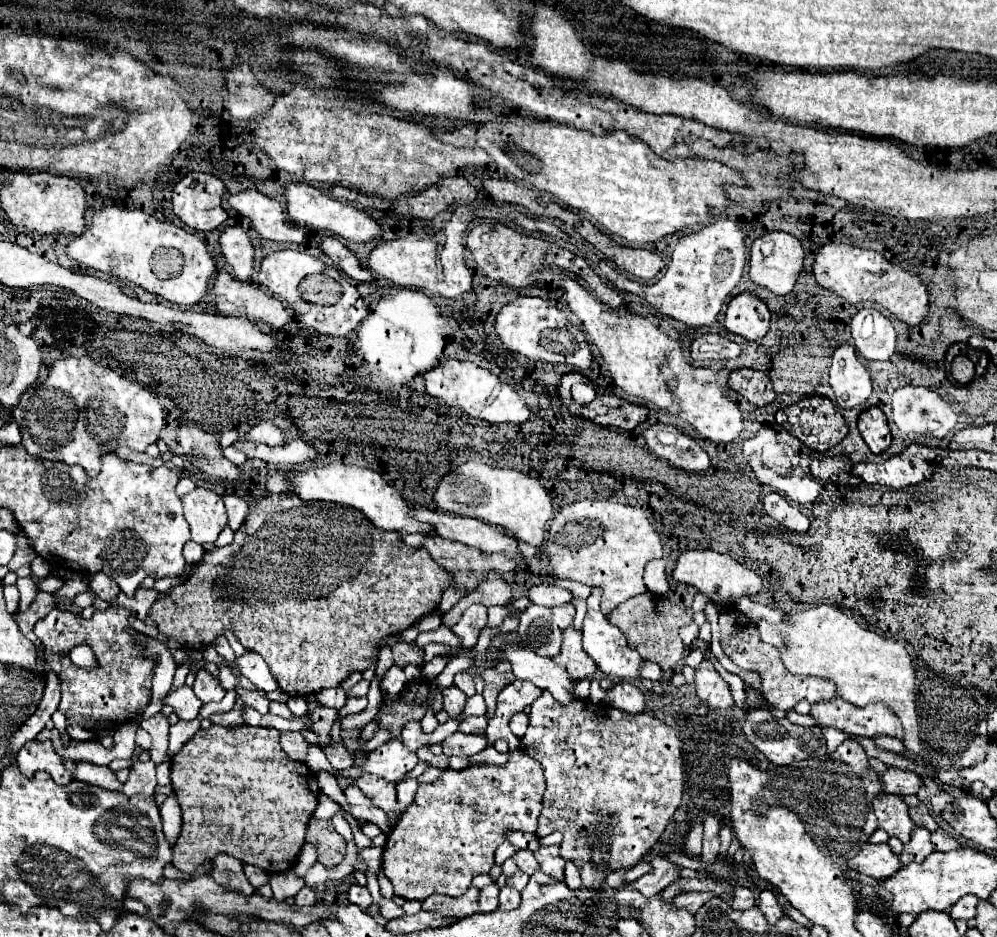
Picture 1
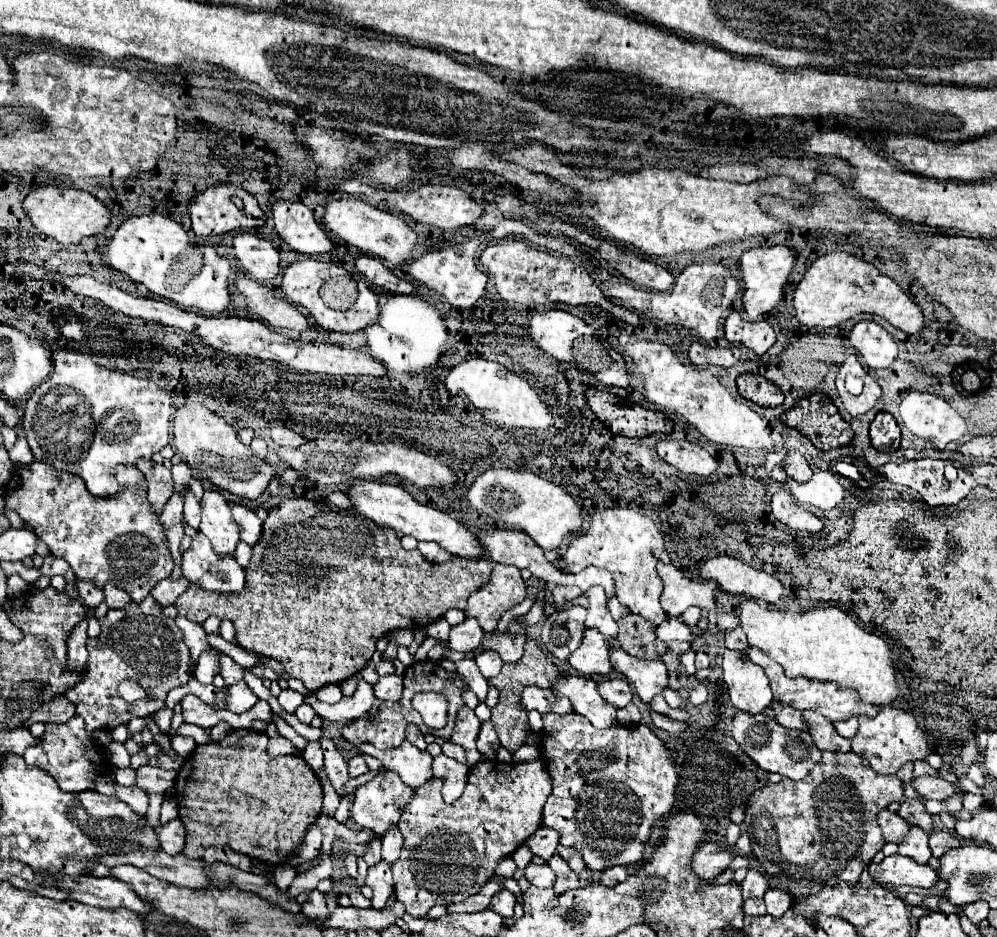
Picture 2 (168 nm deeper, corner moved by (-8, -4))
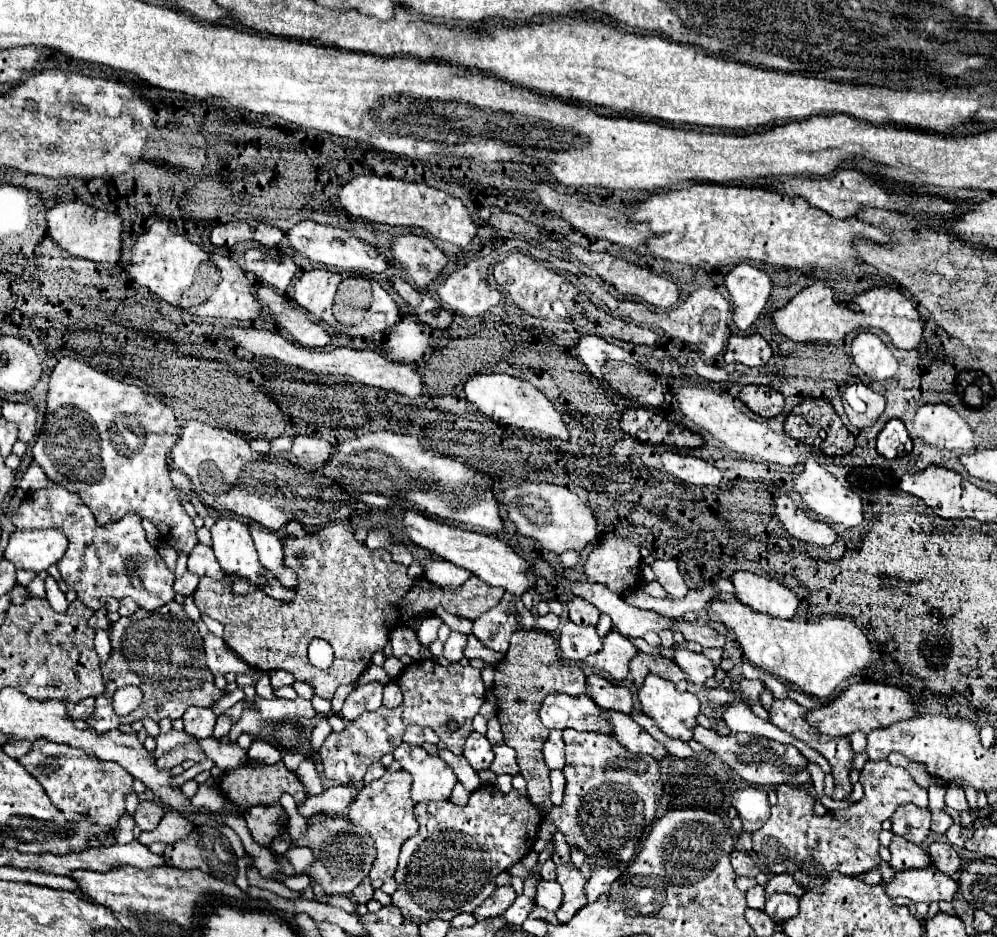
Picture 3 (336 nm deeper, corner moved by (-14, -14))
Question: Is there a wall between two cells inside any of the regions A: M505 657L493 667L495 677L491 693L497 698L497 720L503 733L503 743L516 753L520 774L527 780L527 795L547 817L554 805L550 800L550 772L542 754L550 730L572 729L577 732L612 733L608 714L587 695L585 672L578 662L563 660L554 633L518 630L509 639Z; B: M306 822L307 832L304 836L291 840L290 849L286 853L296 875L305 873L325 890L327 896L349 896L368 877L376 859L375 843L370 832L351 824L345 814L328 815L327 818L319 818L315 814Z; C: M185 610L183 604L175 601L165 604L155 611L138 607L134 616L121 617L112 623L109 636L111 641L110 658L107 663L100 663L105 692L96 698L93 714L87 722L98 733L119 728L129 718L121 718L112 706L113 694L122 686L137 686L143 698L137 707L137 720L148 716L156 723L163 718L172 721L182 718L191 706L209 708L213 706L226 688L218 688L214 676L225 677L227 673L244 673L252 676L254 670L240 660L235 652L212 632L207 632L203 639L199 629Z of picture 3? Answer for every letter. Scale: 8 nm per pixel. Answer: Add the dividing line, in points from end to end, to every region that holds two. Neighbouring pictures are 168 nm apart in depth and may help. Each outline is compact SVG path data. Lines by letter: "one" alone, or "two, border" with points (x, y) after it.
A: two, border (586, 694), (570, 695), (562, 692), (549, 694), (538, 709), (539, 719), (549, 730)
B: two, border (290, 848), (293, 846), (306, 846), (311, 851), (313, 860), (304, 870), (305, 872)
C: two, border (204, 639), (203, 655), (205, 663), (214, 675)

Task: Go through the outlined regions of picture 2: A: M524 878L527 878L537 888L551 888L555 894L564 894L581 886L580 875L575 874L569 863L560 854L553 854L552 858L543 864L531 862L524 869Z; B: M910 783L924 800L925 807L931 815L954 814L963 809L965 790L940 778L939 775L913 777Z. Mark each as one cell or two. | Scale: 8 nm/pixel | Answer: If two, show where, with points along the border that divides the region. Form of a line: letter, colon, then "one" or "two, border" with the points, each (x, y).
A: two, border (546, 862), (555, 874), (554, 884), (551, 886)
B: two, border (958, 787), (951, 796), (941, 799), (930, 798), (924, 801)

